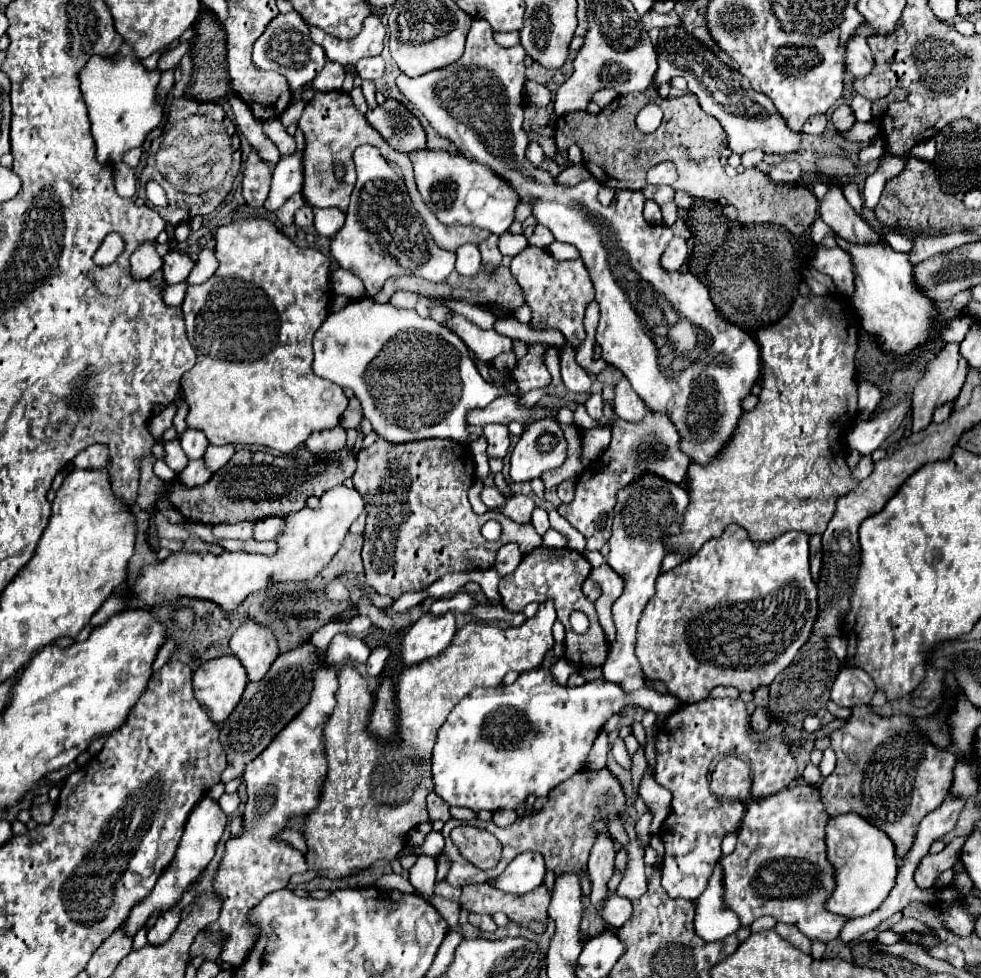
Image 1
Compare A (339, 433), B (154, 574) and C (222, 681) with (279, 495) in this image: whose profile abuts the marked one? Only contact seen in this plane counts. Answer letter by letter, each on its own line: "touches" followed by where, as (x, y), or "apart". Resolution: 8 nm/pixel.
A: touches (323, 453)
B: touches (330, 488)
C: apart

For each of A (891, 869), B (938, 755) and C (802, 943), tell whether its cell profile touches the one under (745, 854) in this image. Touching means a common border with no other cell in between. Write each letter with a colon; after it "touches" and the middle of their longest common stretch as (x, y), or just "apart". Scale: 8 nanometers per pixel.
A: touches (835, 874)
B: touches (823, 803)
C: touches (797, 928)

